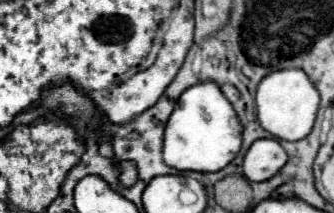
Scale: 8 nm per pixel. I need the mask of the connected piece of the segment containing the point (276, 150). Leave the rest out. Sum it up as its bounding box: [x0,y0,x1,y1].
[243,138,287,182]

